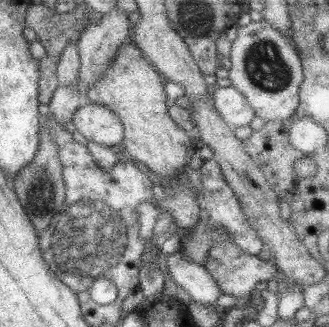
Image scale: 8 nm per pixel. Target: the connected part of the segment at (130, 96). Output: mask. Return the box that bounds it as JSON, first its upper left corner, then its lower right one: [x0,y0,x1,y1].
[86,41,197,185]

